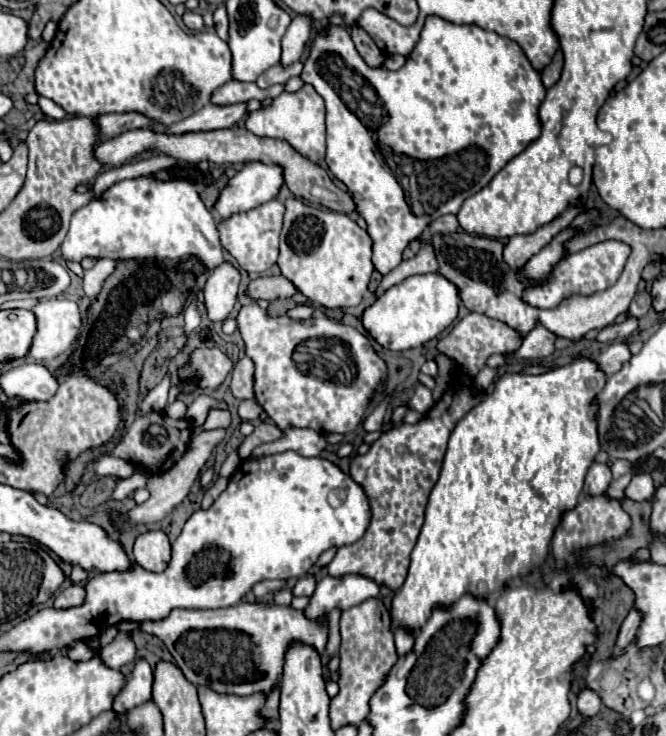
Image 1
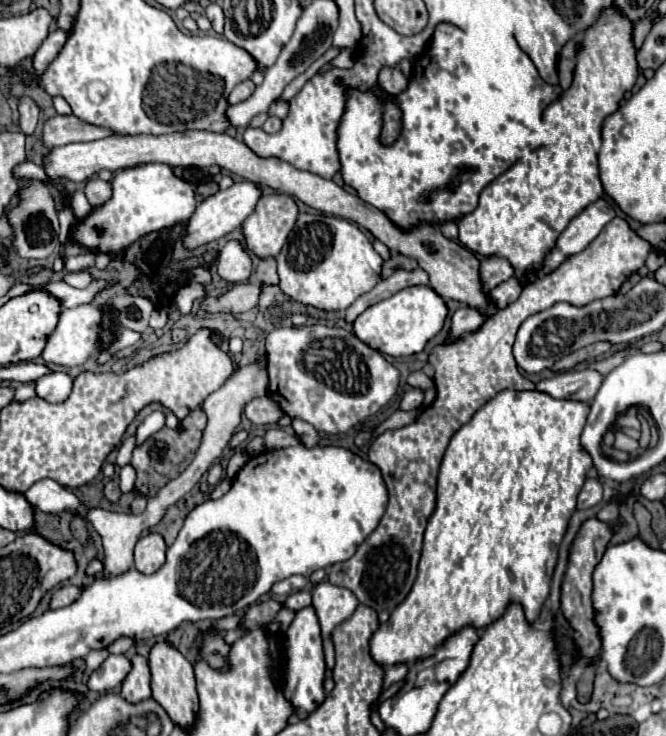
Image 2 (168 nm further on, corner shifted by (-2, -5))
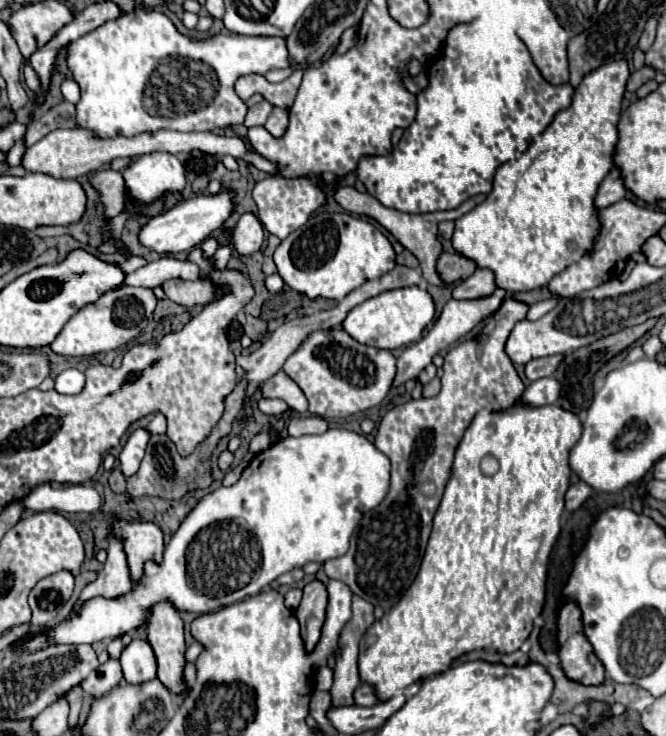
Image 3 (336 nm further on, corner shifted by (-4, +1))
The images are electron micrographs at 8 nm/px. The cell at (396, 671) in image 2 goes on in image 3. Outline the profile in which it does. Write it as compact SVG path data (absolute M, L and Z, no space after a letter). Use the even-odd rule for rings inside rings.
M362 683L356 693L354 693L354 701L360 707L372 707L376 703L380 703L380 699L376 697L376 689L370 683Z

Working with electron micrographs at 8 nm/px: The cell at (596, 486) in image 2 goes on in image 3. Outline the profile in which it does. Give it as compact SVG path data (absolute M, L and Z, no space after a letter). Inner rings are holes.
M576 481L566 493L566 511L576 511L590 495L592 495L592 487L584 481Z

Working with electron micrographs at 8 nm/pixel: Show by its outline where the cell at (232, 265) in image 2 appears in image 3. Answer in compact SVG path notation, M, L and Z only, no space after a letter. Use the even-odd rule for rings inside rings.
M242 215L238 225L232 231L232 245L238 255L250 257L262 249L264 243L264 227L260 225L256 215Z

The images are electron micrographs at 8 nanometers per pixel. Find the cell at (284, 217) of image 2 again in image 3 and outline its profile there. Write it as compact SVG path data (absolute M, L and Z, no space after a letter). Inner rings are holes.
M266 177L264 181L258 181L252 197L258 205L258 217L264 229L278 239L286 239L292 231L296 231L308 217L326 201L326 191L316 187L310 179L306 177L296 177L296 179L284 179L284 177Z

